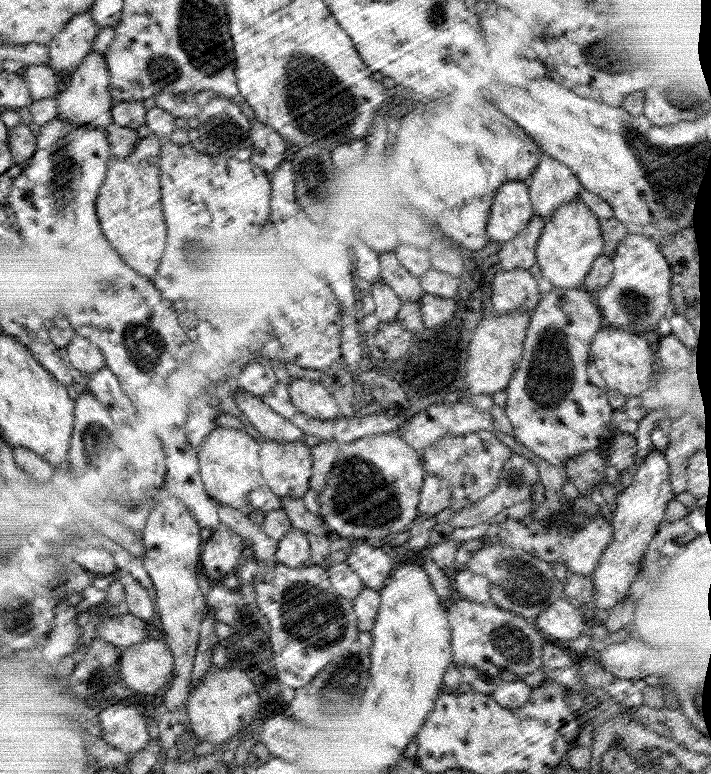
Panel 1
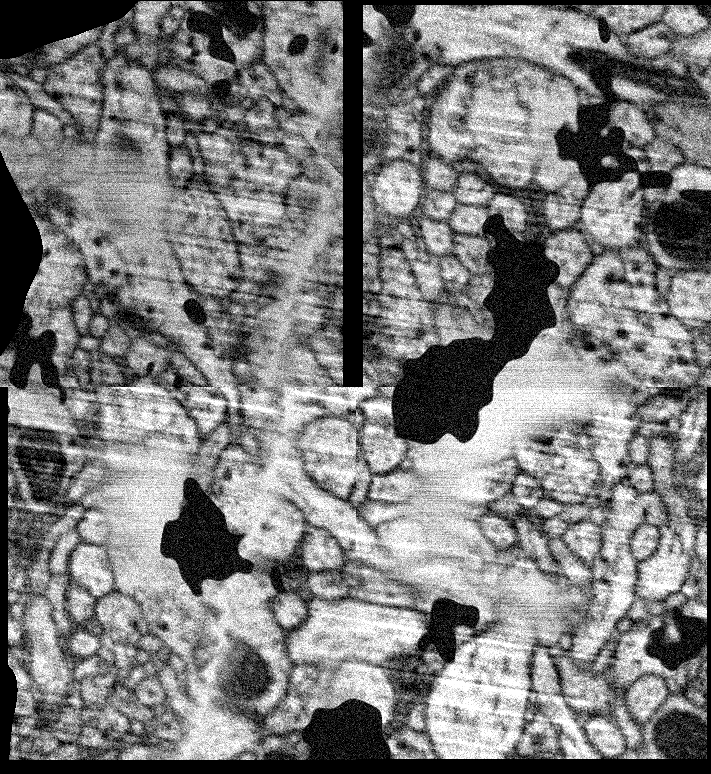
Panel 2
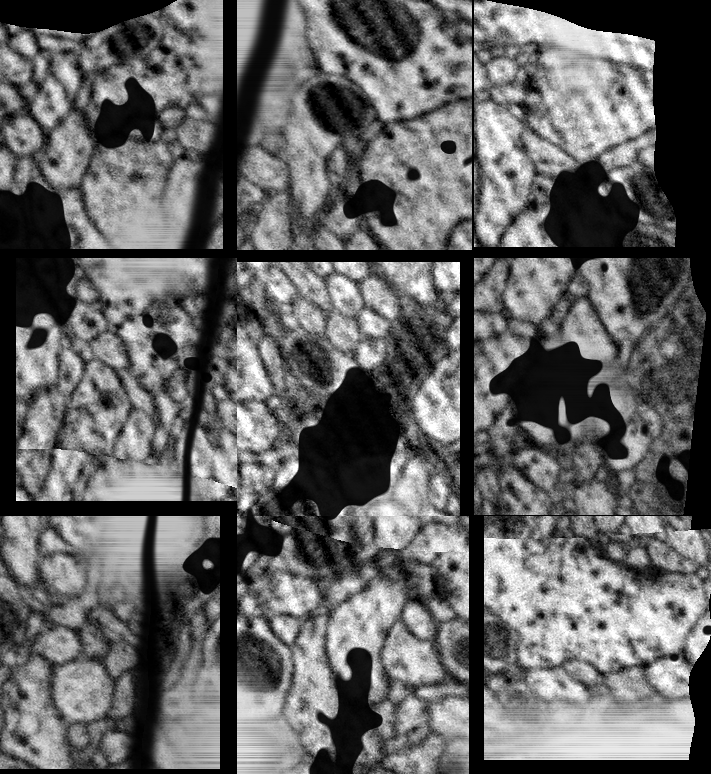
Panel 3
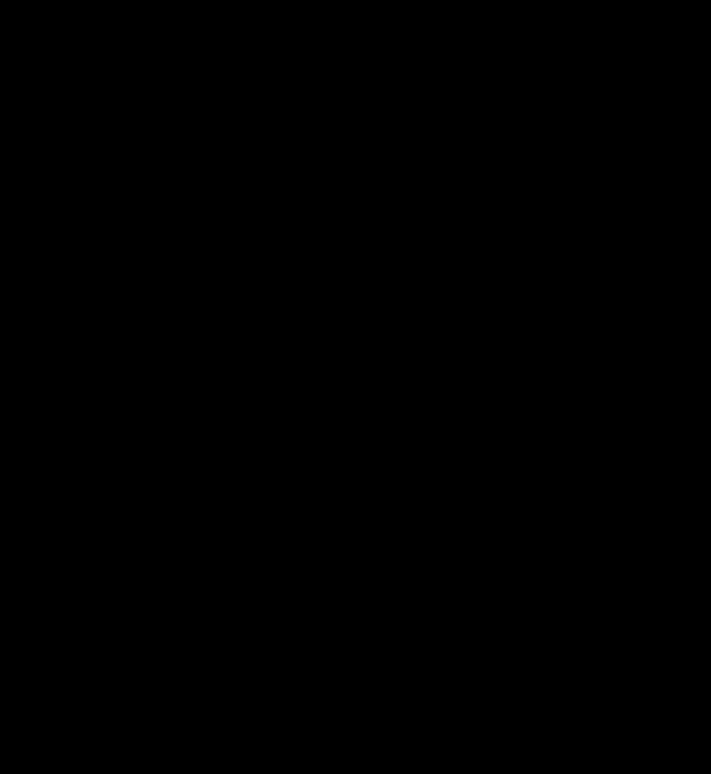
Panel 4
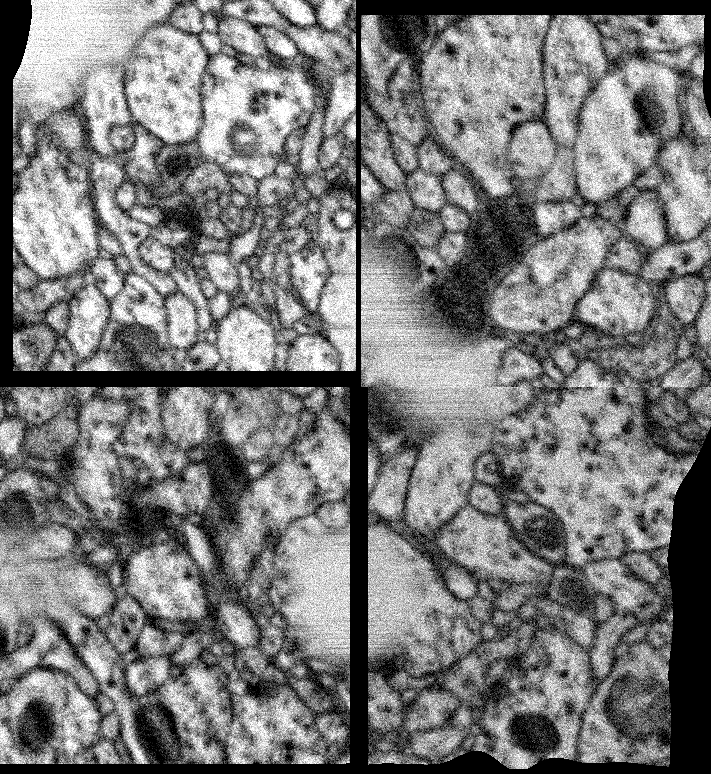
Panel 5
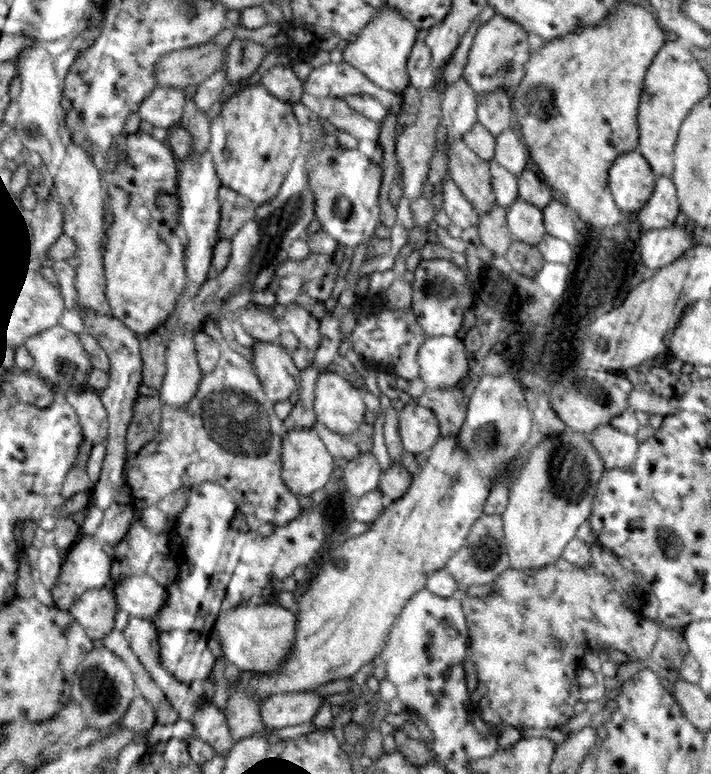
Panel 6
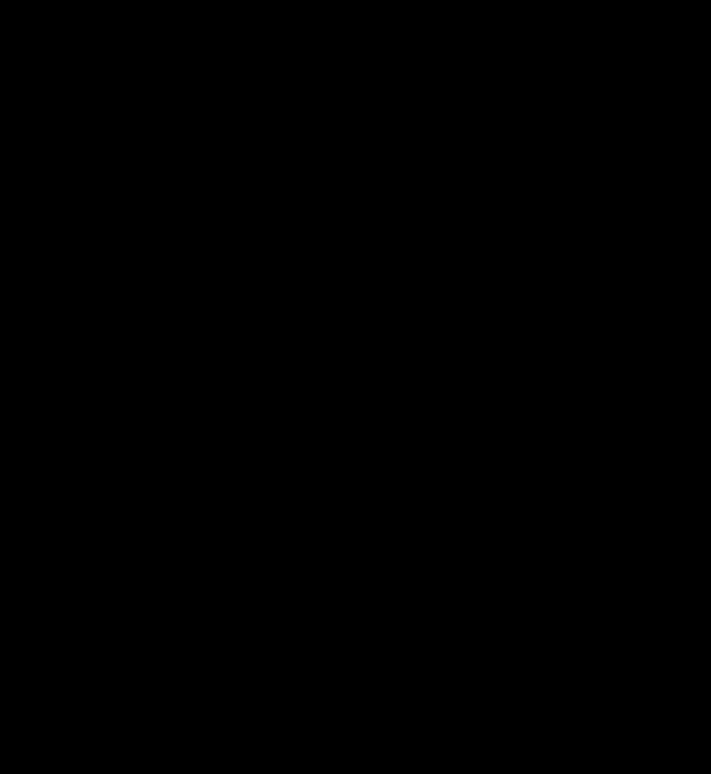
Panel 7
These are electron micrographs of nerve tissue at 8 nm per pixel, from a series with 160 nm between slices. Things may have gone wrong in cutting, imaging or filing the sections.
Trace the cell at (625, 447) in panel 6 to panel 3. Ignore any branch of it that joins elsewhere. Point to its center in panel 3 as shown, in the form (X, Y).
(398, 523)

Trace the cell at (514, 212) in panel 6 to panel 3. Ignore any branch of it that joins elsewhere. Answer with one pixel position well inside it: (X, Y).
(345, 294)

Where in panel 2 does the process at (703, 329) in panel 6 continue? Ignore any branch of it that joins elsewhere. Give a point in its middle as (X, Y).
(694, 296)

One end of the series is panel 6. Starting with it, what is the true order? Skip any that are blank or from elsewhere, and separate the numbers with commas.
6, 5, 3, 1, 2

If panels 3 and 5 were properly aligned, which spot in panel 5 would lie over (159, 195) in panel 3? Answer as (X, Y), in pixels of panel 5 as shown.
(197, 89)

